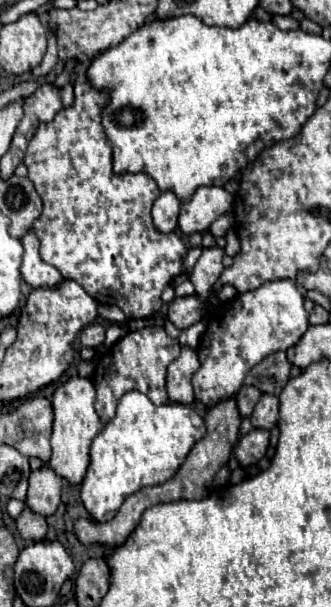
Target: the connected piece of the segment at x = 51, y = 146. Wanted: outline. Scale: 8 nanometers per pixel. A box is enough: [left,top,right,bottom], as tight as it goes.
[24,76,186,318]

